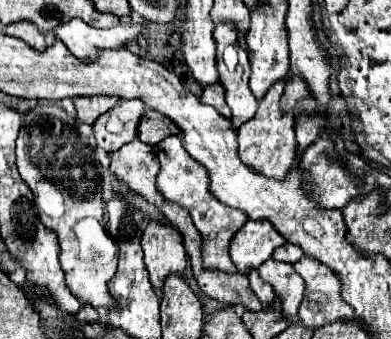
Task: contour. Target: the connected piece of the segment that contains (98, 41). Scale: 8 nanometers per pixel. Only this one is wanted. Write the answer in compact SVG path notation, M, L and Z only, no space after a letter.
M72 18L66 24L58 26L54 30L56 38L60 38L74 56L80 58L90 58L90 56L98 56L98 52L102 48L122 48L122 44L130 38L138 38L140 32L144 30L144 26L140 24L132 24L128 20L124 20L118 28L92 28L86 22Z

